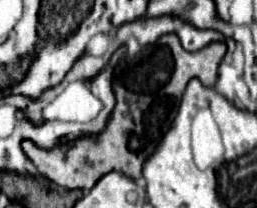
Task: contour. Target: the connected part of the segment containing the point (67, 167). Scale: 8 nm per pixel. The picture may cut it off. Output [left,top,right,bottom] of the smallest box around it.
[21,32,227,192]

